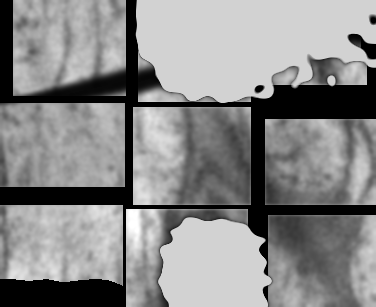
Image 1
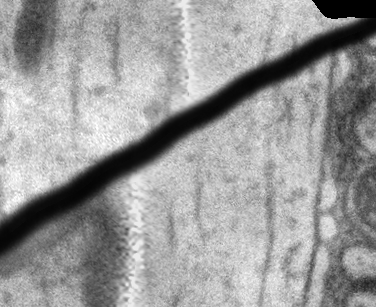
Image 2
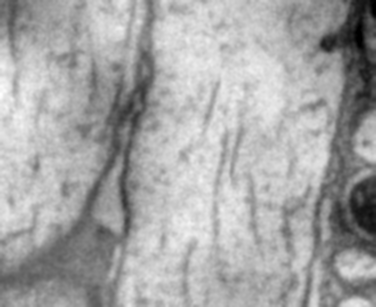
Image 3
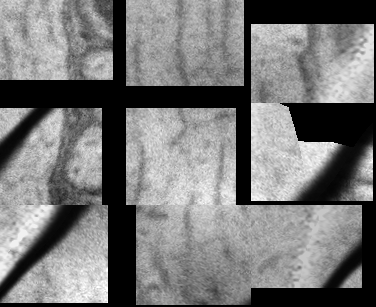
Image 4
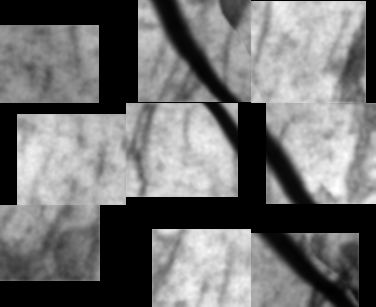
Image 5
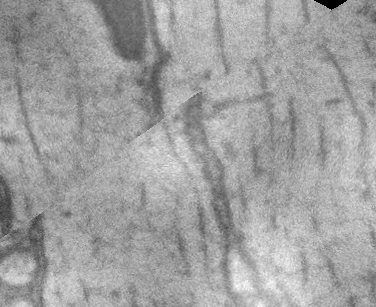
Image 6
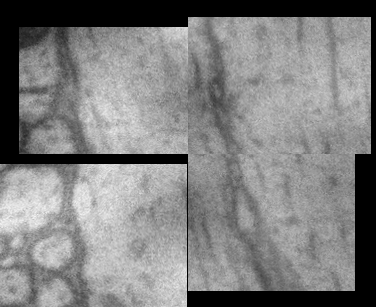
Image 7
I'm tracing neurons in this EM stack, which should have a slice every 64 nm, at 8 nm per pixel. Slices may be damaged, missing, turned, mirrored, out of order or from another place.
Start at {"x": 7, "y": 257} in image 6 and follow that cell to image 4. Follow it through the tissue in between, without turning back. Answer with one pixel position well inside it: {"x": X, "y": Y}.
{"x": 107, "y": 68}

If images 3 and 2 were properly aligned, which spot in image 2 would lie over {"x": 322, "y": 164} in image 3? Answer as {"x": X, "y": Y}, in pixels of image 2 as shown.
{"x": 321, "y": 154}

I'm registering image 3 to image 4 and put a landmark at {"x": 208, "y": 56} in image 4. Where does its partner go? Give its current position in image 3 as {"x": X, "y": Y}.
{"x": 61, "y": 16}

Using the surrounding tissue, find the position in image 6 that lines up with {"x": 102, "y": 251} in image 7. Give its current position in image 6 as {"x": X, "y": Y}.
{"x": 64, "y": 266}

